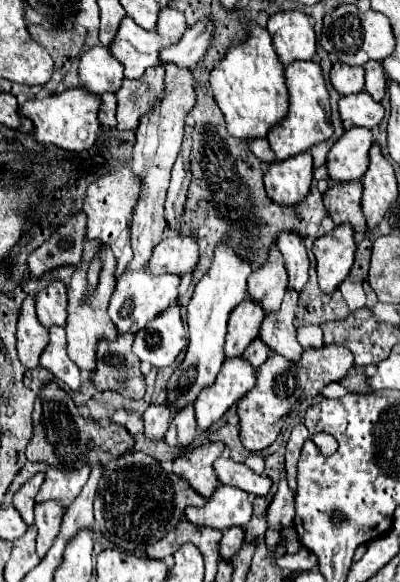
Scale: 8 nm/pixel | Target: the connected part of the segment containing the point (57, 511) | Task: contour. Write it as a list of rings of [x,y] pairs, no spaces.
[[[41,503],[35,505],[35,525],[39,529],[37,535],[37,555],[43,559],[47,551],[51,549],[59,527],[61,527],[61,517],[63,517],[63,507],[59,503]]]

